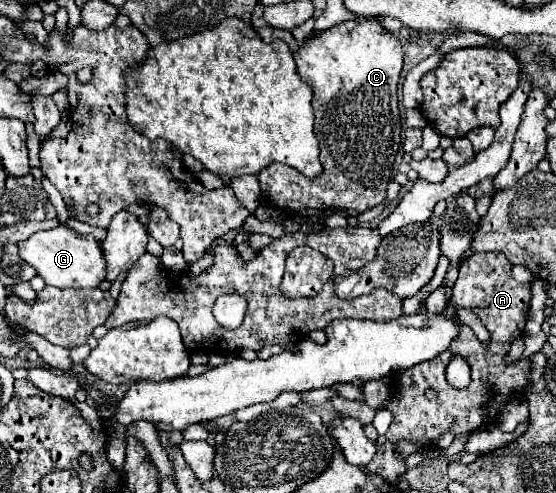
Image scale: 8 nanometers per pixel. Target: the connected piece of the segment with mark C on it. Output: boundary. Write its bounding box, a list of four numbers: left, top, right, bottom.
[259,19,403,213]

